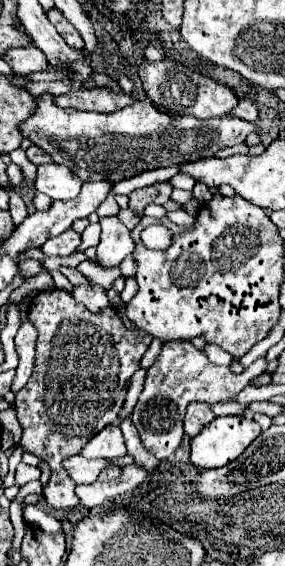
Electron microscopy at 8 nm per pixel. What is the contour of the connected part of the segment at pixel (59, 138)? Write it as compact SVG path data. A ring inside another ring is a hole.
M46 92L36 96L36 110L18 126L18 130L22 132L22 138L28 138L42 148L54 162L68 166L82 182L108 180L116 184L146 170L210 158L220 148L242 144L256 126L234 114L210 120L170 116L156 110L148 100L134 102L114 114L60 108L54 104L54 96Z

